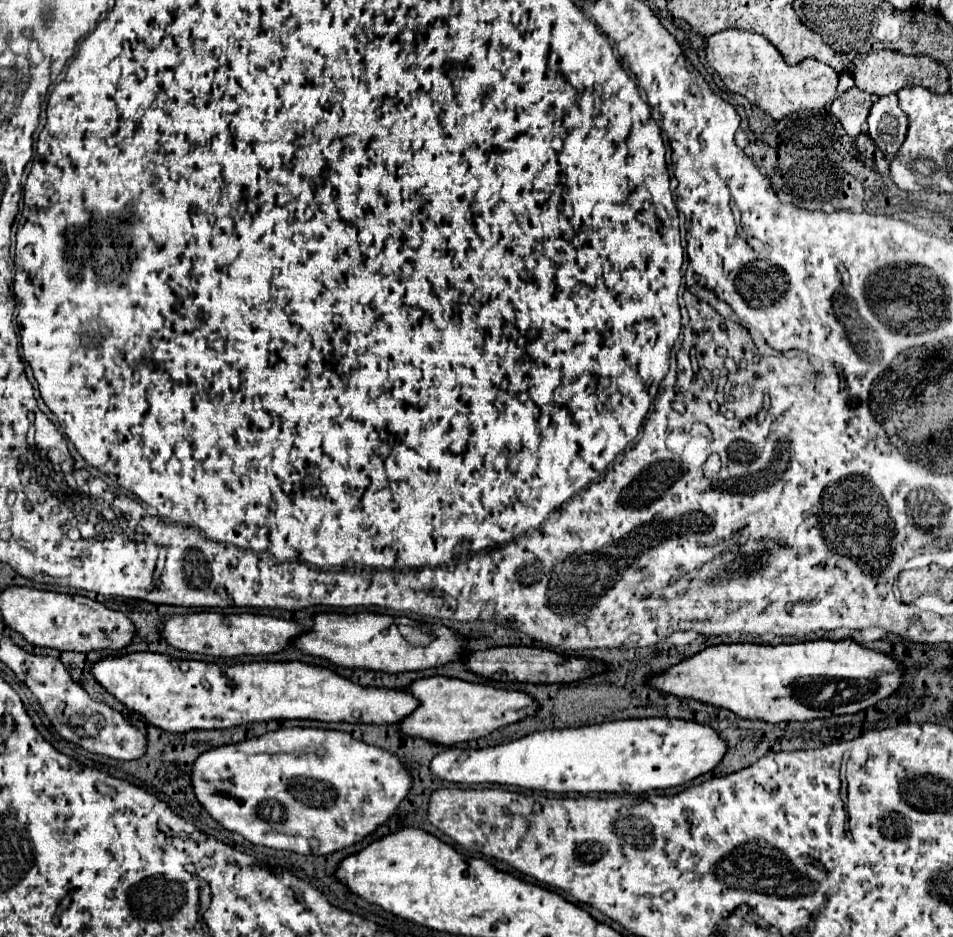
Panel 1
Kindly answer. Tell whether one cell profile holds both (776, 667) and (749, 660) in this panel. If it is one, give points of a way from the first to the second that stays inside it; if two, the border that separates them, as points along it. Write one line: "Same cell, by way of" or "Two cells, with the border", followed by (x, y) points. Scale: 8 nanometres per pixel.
Same cell, by way of (755, 659)

